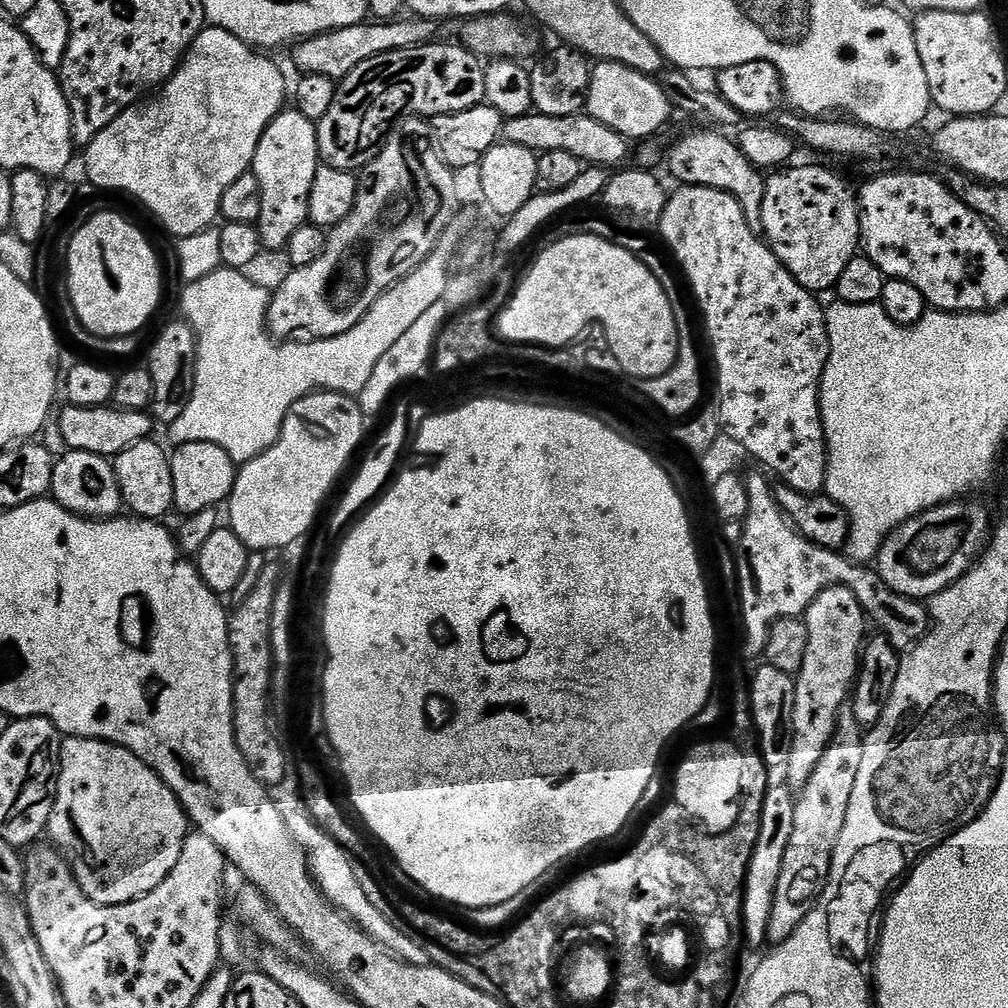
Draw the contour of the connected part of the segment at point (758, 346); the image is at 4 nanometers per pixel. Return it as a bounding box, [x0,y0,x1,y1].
[658,184,828,496]

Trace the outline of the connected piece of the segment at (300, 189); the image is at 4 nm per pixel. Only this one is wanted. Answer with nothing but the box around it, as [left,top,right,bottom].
[250,110,321,249]

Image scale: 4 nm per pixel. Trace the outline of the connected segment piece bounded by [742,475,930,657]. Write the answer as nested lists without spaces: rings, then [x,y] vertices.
[[[763,475],[751,482],[751,516],[748,521],[748,533],[744,537],[742,571],[744,572],[745,611],[748,615],[748,629],[749,636],[751,636],[747,645],[748,654],[763,657],[764,647],[768,644],[768,635],[772,626],[779,620],[803,617],[808,607],[814,602],[814,598],[818,598],[818,594],[822,594],[822,590],[833,588],[836,584],[849,588],[854,594],[854,598],[858,598],[865,617],[871,623],[873,620],[880,627],[877,629],[897,650],[907,650],[917,644],[919,640],[923,640],[930,631],[927,607],[921,601],[911,600],[908,596],[890,590],[875,567],[864,562],[857,562],[839,551],[818,546],[813,540],[807,540],[803,534],[797,532],[795,524],[780,509],[775,491],[764,487],[764,483],[768,479],[767,475]]]

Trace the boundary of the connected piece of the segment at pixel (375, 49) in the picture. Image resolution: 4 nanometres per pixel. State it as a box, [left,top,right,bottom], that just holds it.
[292,18,437,82]

